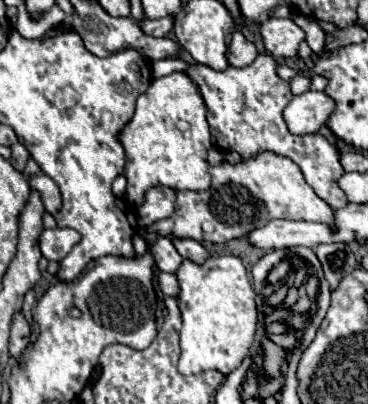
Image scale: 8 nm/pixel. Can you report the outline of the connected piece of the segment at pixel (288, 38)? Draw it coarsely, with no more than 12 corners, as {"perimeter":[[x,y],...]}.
{"perimeter":[[289,18],[261,22],[259,34],[277,60],[295,56],[305,32]]}

